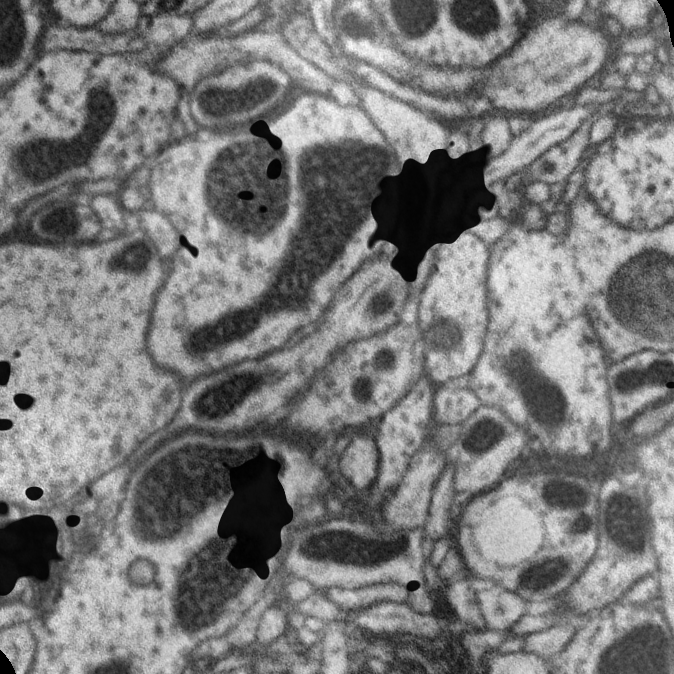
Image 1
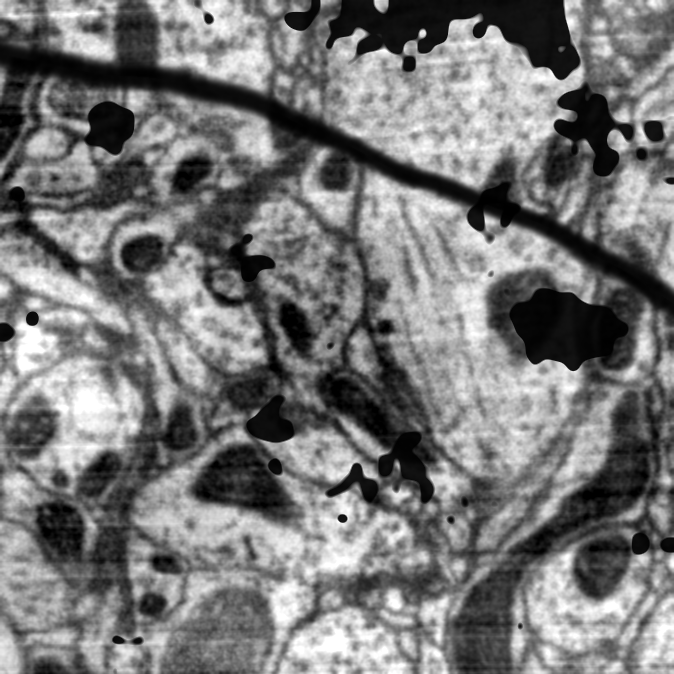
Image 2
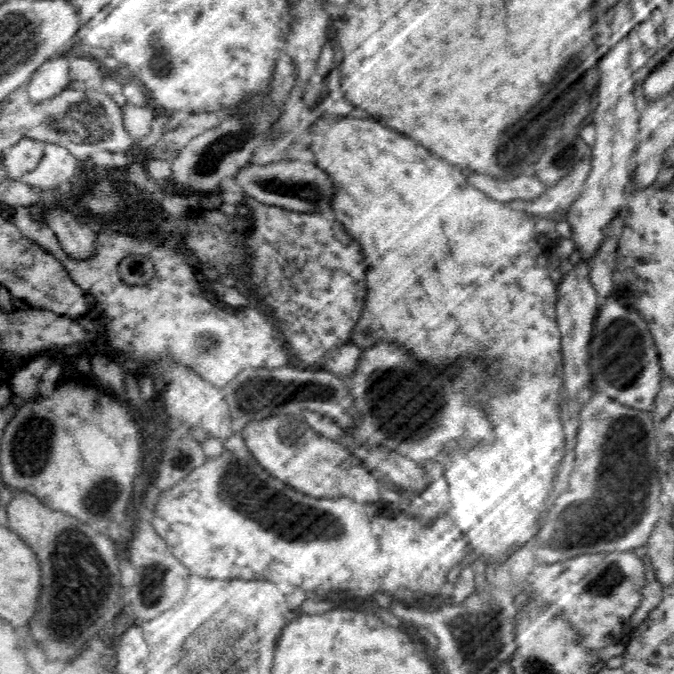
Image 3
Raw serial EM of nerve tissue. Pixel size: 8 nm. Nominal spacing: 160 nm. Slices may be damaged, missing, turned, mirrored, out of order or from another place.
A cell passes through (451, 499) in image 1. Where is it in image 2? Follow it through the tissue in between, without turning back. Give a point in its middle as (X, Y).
(31, 262)

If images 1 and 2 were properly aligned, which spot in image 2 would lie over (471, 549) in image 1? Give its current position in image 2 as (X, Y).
(90, 349)

